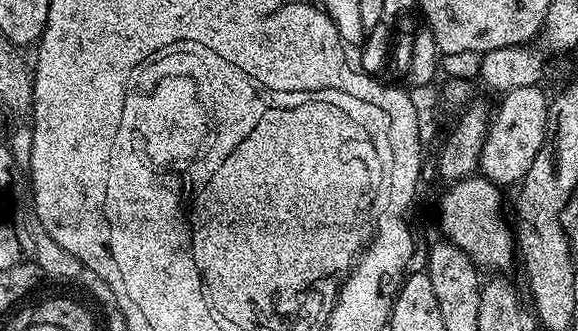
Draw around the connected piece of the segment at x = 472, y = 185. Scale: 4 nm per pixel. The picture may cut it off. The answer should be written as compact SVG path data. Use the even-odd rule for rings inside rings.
M481 176L465 178L445 189L438 202L441 237L464 251L474 261L475 267L483 271L506 272L516 262L516 239L507 215L506 218L502 215L503 191Z

